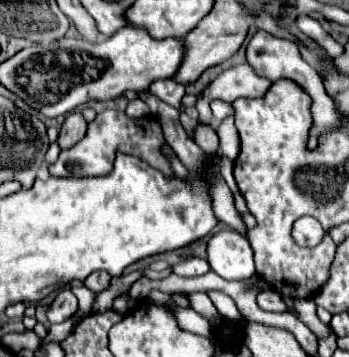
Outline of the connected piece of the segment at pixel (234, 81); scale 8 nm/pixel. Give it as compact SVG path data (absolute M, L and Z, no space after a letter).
M248 63L230 67L228 71L220 73L214 83L210 83L210 87L204 91L204 97L198 101L202 125L212 127L212 111L208 105L212 99L234 101L238 97L262 97L268 87L270 87L270 81L266 81L264 77L258 77Z

